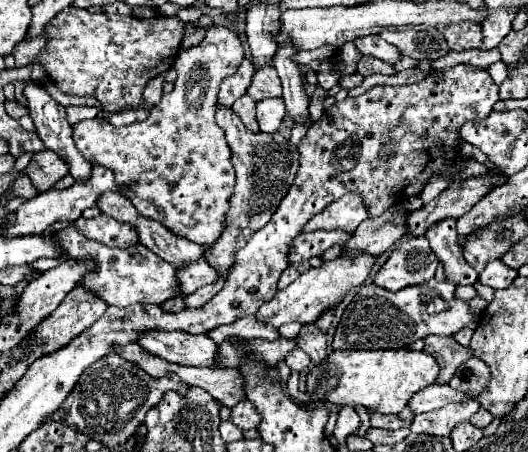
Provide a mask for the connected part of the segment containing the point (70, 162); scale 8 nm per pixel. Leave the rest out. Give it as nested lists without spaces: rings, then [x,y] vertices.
[[[27,82],[27,84],[25,84],[25,98],[27,98],[27,102],[29,102],[29,114],[31,114],[33,122],[35,122],[35,132],[37,132],[37,136],[43,140],[43,144],[45,144],[49,150],[61,154],[61,158],[65,158],[65,162],[67,162],[67,166],[69,166],[69,174],[71,174],[75,180],[89,180],[89,172],[91,172],[93,166],[83,158],[83,154],[77,150],[77,146],[75,146],[75,142],[73,142],[73,136],[71,136],[71,134],[73,134],[73,128],[71,128],[71,124],[67,122],[65,108],[59,106],[59,104],[45,92],[45,88],[37,86],[35,82]]]

